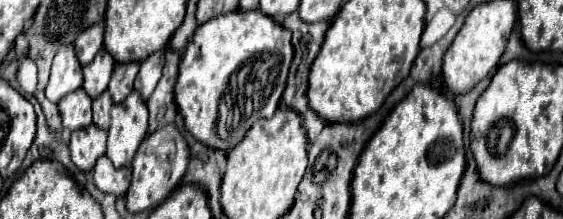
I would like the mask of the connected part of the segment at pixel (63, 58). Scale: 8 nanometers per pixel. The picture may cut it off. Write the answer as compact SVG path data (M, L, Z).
M72 46L60 48L58 54L54 56L54 62L52 62L52 72L50 72L50 82L46 86L46 96L56 104L66 94L78 90L80 86L82 86L82 66L76 60L74 48Z

